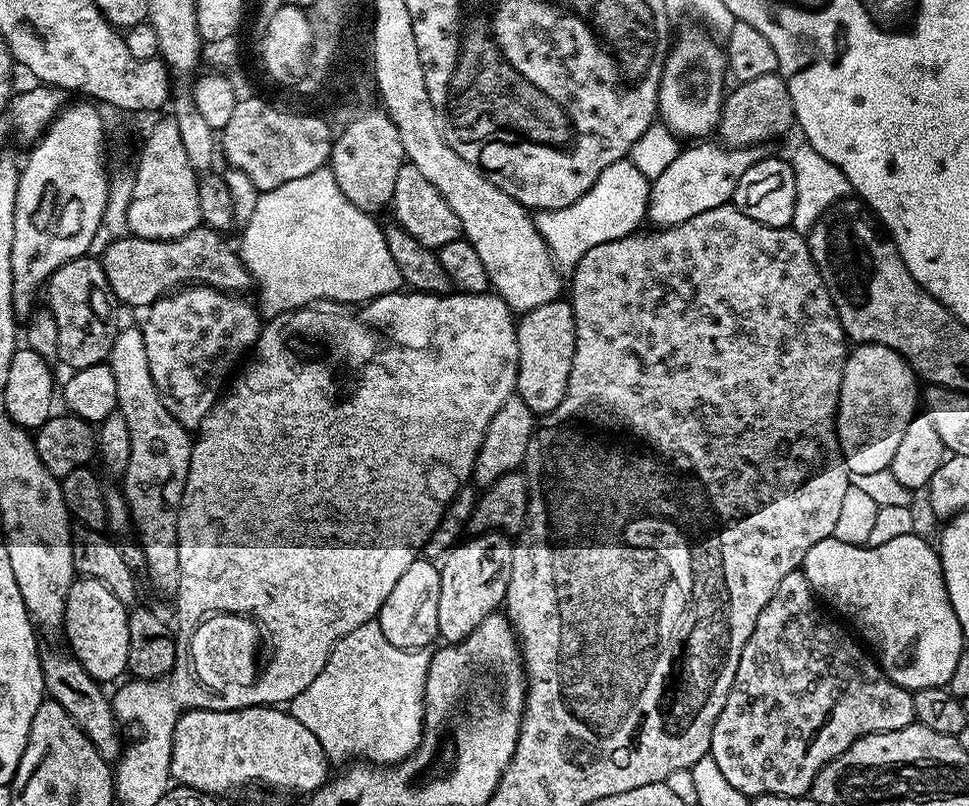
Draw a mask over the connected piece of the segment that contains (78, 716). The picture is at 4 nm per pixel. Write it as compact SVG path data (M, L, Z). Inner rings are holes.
M46 650L40 652L47 699L58 702L58 706L62 706L62 710L66 710L70 718L74 718L74 722L84 731L86 738L94 742L98 754L102 754L104 760L115 762L120 759L122 743L120 744L120 734L116 730L118 724L114 719L111 699L106 692L104 696L103 690L100 689L103 687L98 681L90 674L86 674L84 667L67 651L64 652L46 652Z

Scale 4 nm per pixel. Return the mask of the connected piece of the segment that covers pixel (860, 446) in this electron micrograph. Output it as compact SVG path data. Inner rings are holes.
M856 344L849 351L844 361L840 407L836 414L836 433L840 436L840 449L849 473L871 474L891 469L902 434L906 434L906 426L910 426L913 416L918 412L916 380L918 376L912 365L896 349L887 348L885 344Z

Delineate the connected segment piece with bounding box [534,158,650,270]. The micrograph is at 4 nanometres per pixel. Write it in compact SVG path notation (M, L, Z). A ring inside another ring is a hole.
M630 158L610 162L602 174L598 174L598 182L578 198L578 202L570 202L570 206L550 208L535 213L534 219L542 238L552 252L552 258L561 269L571 270L586 254L586 250L594 250L594 246L602 246L602 242L617 240L623 236L631 236L645 223L648 214L649 177L634 166Z

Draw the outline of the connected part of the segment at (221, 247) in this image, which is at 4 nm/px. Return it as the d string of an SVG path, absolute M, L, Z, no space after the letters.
M198 227L190 234L186 234L177 240L147 240L131 234L125 234L118 240L108 240L102 263L106 270L106 278L110 282L110 290L116 296L121 305L129 304L132 308L147 310L151 308L155 300L175 292L181 286L207 286L217 288L220 292L244 294L249 287L253 287L252 275L248 267L240 259L240 253L235 247L227 244L225 237L213 228Z

